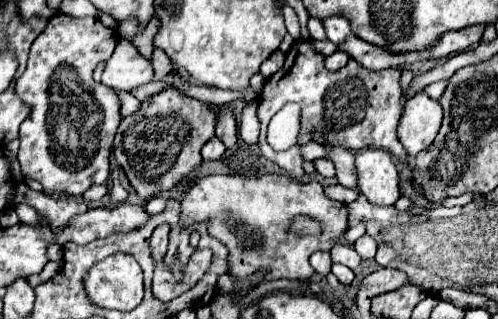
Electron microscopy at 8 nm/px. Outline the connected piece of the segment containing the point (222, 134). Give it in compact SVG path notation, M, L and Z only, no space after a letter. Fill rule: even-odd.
M210 105L216 113L218 113L218 117L220 117L220 121L218 121L218 129L216 129L216 137L230 149L230 147L234 147L236 145L236 139L238 139L238 127L236 127L236 119L234 119L234 115L230 113L230 111L220 111L220 107L218 105Z

